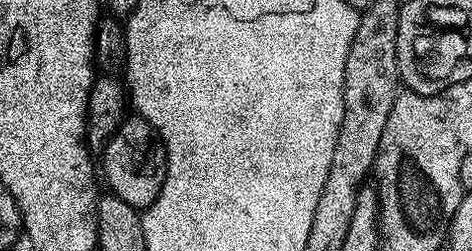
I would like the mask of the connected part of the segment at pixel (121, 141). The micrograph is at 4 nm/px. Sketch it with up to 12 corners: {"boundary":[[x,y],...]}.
{"boundary":[[126,117],[106,142],[108,189],[138,208],[156,200],[165,149]]}

